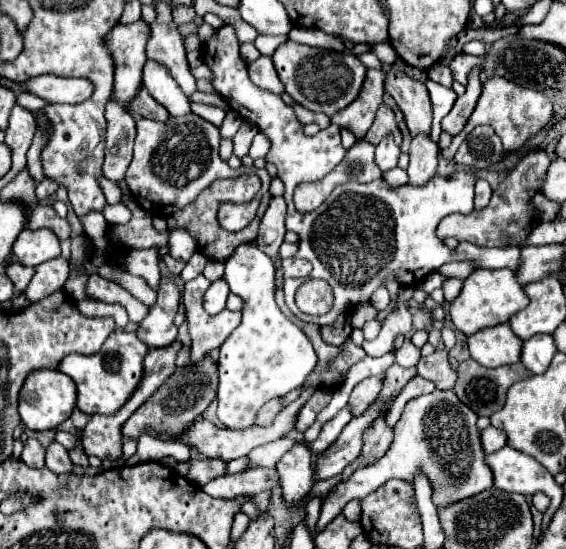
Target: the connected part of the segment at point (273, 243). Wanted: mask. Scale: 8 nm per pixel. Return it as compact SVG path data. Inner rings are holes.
M276 196L270 200L270 206L266 208L262 222L260 222L260 230L258 230L258 246L272 258L275 272L275 286L276 289L283 286L283 269L280 266L280 258L278 258L278 248L284 242L284 218L286 218L286 202L282 196Z

